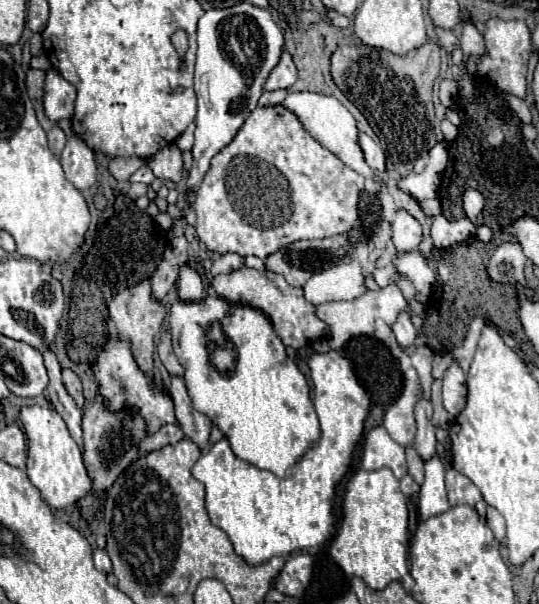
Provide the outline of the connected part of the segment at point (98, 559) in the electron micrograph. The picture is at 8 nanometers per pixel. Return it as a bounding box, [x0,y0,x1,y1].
[93,549,111,573]

